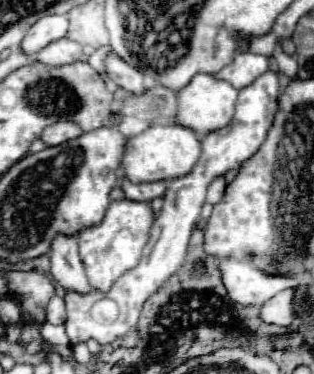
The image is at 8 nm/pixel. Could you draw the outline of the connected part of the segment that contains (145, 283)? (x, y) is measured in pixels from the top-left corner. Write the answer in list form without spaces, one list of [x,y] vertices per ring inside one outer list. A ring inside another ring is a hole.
[[[270,69],[264,75],[260,75],[254,83],[250,83],[246,89],[240,91],[236,113],[234,113],[230,125],[226,125],[226,129],[216,129],[214,133],[208,133],[202,139],[202,155],[200,155],[198,163],[194,165],[194,169],[188,175],[174,179],[170,183],[170,187],[166,189],[166,201],[154,219],[150,241],[144,247],[144,255],[142,255],[140,263],[132,271],[124,273],[108,293],[100,293],[100,291],[92,291],[88,295],[66,293],[64,301],[66,301],[68,319],[66,319],[64,327],[66,327],[66,335],[68,335],[72,347],[78,343],[84,343],[88,339],[96,339],[100,345],[108,345],[110,341],[128,333],[138,323],[138,317],[140,317],[140,311],[142,311],[142,305],[146,303],[146,299],[150,295],[154,295],[182,267],[182,263],[186,259],[188,239],[194,231],[194,223],[200,217],[200,209],[206,201],[208,185],[218,175],[224,175],[226,171],[240,167],[244,161],[248,161],[260,149],[260,145],[266,139],[266,133],[274,121],[276,109],[278,109],[278,95],[280,95],[278,73],[270,71]],[[102,297],[108,297],[118,303],[120,313],[112,325],[92,325],[92,321],[90,321],[90,309]]]

